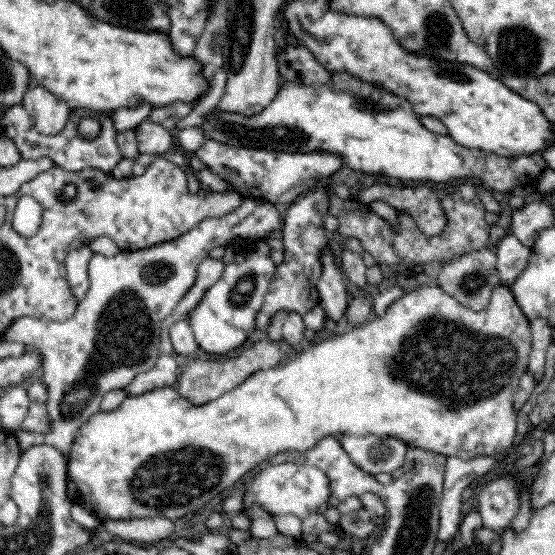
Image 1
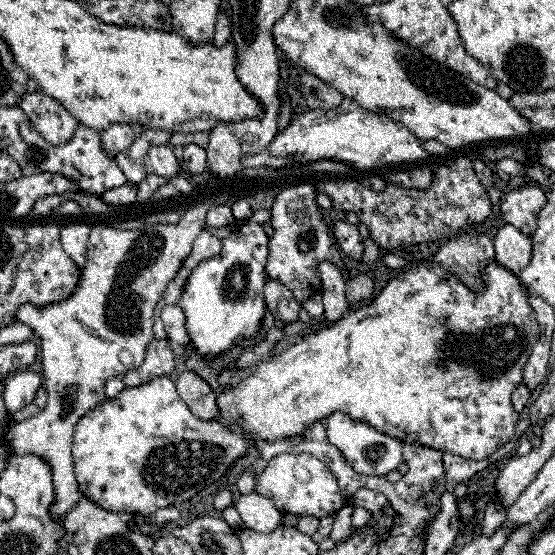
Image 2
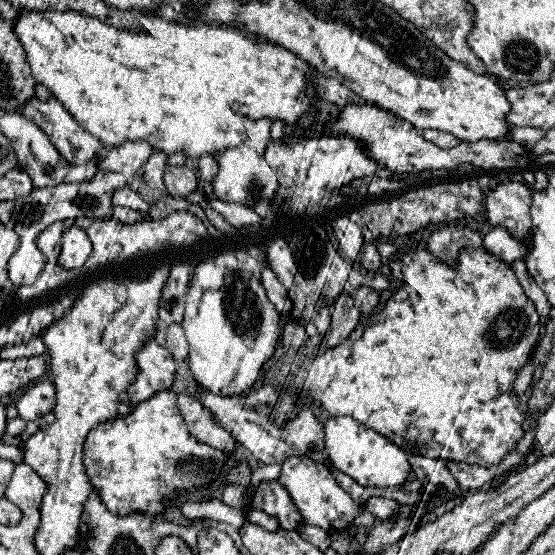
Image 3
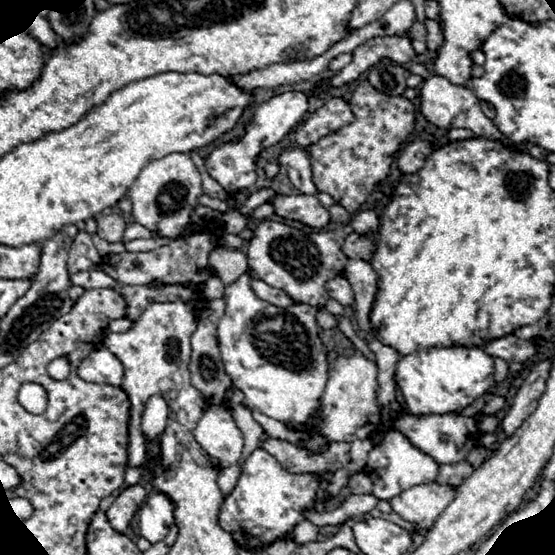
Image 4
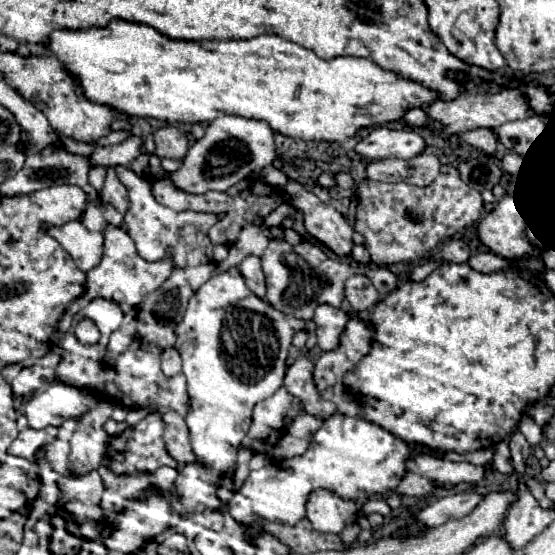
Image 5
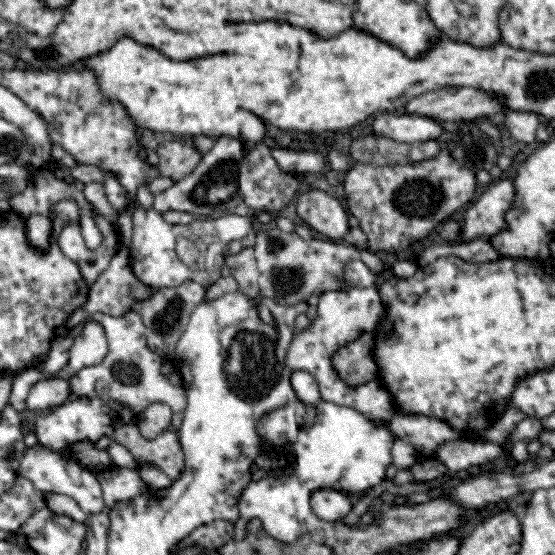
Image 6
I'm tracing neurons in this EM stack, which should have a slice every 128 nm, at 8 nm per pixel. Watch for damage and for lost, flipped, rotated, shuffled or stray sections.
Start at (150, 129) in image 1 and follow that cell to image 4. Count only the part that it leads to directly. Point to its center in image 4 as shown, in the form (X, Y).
(111, 227)

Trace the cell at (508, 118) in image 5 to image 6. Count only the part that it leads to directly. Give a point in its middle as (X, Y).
(449, 104)

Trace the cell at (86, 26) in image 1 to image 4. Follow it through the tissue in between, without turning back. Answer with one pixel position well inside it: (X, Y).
(30, 193)

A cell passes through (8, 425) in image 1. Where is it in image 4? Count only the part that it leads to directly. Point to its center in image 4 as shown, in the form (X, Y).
(158, 517)

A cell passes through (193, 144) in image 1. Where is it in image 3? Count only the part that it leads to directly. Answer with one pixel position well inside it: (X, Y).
(209, 168)

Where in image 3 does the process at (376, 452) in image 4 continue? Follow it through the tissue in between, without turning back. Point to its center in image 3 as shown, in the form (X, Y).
(275, 499)

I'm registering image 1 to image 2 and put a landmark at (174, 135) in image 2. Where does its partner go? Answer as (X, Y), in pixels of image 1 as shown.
(172, 117)

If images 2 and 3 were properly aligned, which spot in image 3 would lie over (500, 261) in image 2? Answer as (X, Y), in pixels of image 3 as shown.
(491, 257)

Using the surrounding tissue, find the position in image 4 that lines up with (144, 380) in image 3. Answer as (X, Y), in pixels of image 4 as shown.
(225, 443)

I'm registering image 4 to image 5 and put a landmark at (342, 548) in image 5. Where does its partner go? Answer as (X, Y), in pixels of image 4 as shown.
(484, 463)

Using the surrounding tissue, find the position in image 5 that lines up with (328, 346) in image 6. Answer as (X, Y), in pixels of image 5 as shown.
(331, 361)

